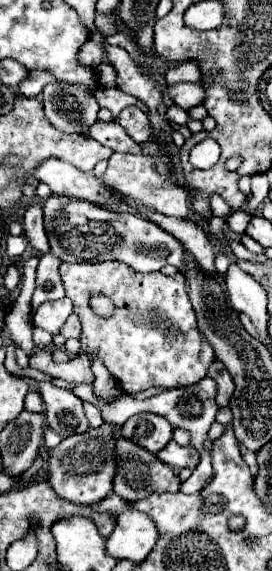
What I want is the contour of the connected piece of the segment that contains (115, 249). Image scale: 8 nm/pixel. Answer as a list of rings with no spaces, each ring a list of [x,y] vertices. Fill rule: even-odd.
[[[52,194],[44,202],[44,228],[52,254],[60,262],[104,262],[118,260],[136,272],[158,272],[164,264],[184,268],[184,246],[160,226],[130,212],[112,212],[92,202]]]

